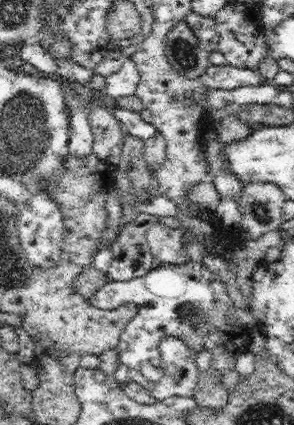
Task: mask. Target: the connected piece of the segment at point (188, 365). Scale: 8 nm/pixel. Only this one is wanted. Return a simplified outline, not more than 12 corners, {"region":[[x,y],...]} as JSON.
{"region":[[182,338],[159,341],[163,376],[155,382],[129,368],[157,400],[193,397],[200,371]]}

